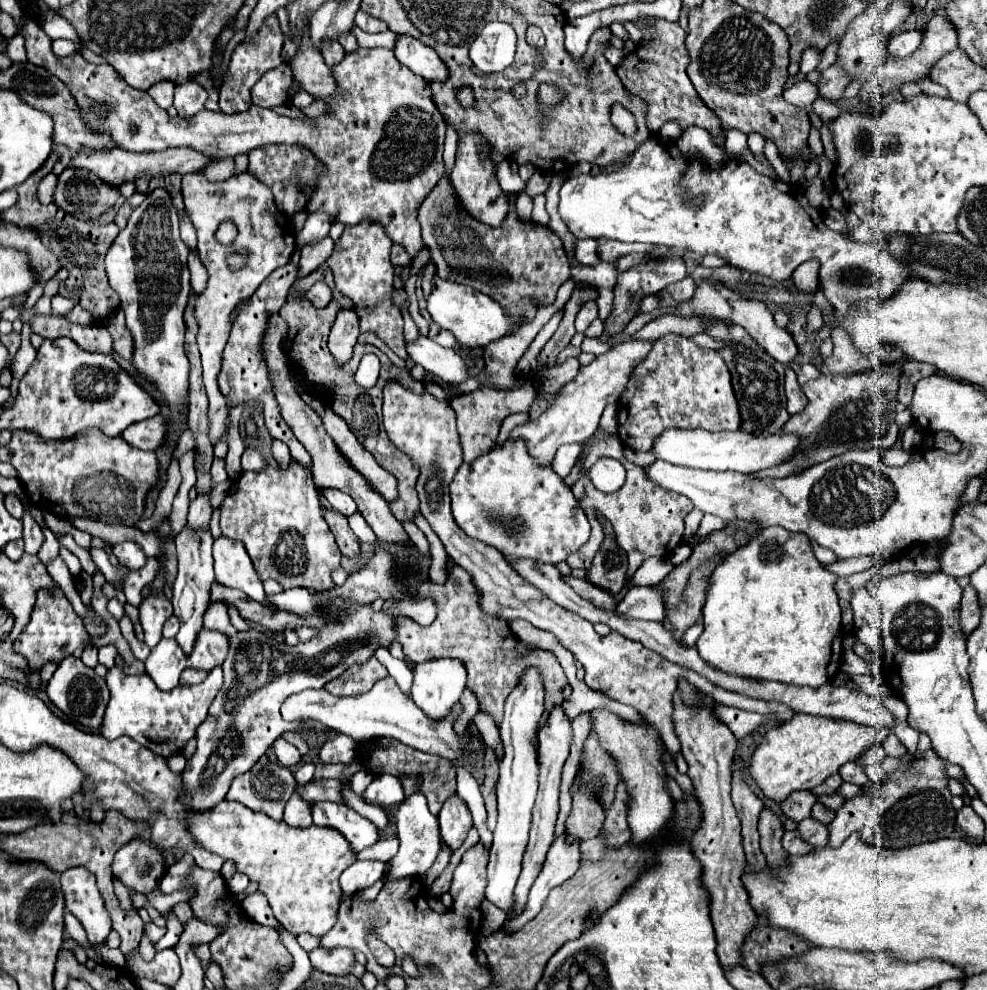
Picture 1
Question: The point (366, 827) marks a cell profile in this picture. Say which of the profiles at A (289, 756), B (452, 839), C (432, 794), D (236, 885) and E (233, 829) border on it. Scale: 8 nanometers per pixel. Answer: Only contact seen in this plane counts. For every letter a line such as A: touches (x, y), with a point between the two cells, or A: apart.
A: apart
B: apart
C: apart
D: apart
E: touches (339, 833)

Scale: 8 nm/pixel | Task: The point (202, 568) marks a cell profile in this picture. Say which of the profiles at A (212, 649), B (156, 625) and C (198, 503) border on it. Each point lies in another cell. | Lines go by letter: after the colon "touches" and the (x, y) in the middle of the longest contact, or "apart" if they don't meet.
A: touches (195, 642)
B: touches (172, 607)
C: touches (195, 530)

